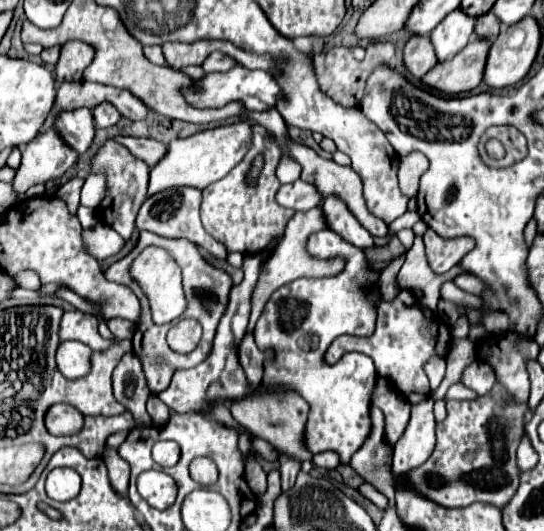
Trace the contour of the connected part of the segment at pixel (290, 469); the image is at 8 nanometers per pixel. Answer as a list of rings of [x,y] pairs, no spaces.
[[[280,453],[280,475],[282,475],[282,489],[284,491],[288,491],[288,489],[294,487],[298,469],[300,469],[300,461],[296,461],[296,459]]]

